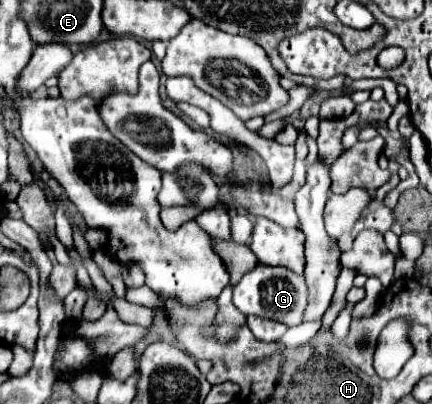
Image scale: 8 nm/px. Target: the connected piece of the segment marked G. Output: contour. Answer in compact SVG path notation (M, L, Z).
M259 263L255 269L245 273L241 281L233 289L233 305L243 315L257 315L263 319L273 319L285 323L287 327L295 327L303 323L305 309L309 305L309 287L303 275L287 269Z

